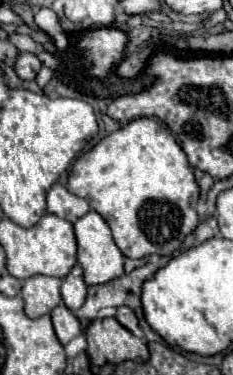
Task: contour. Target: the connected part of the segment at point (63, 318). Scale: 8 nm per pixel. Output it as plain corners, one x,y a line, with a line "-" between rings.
59,304
59,306
51,312
51,320
53,320
55,334
57,334
57,338
59,338
59,342
61,342
63,346
81,332
79,320
75,318
75,314
73,314
65,304

